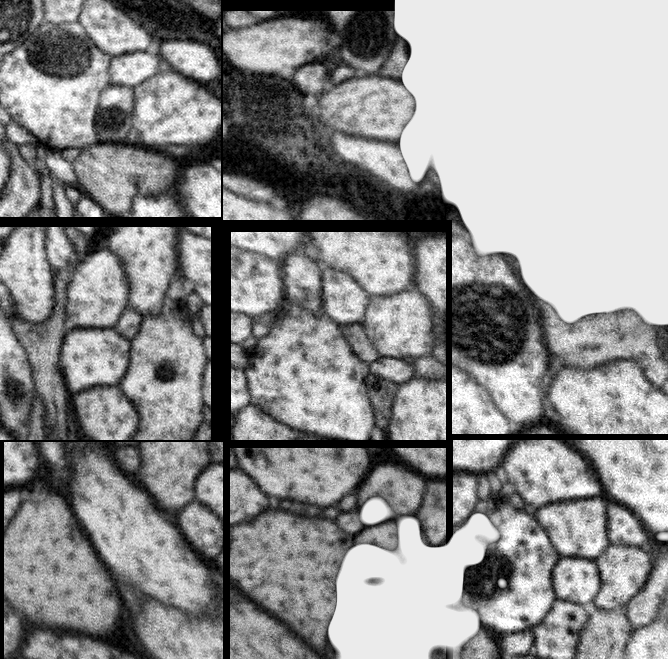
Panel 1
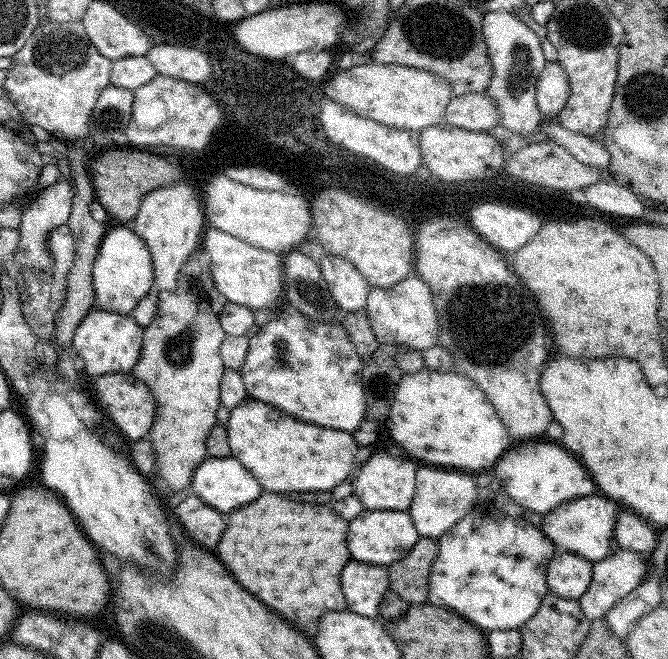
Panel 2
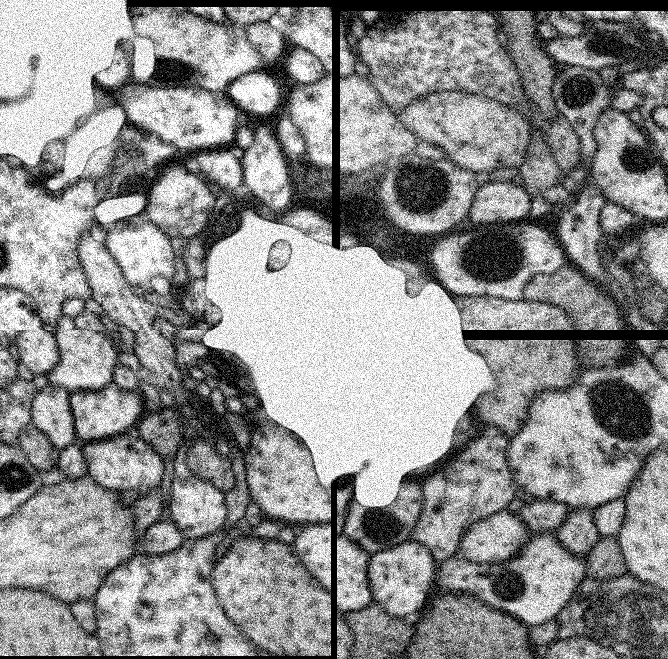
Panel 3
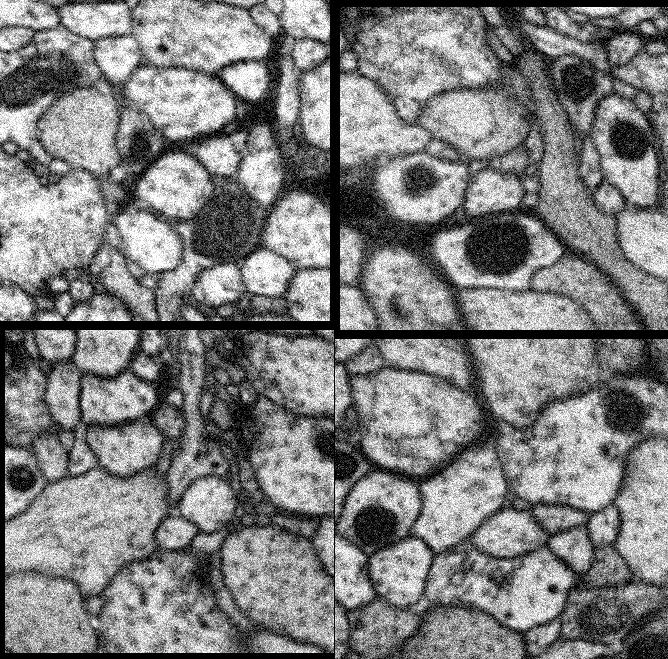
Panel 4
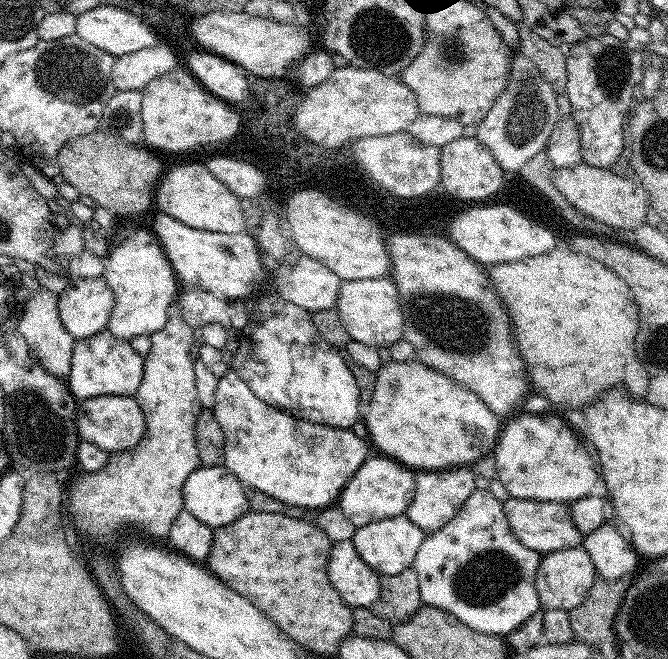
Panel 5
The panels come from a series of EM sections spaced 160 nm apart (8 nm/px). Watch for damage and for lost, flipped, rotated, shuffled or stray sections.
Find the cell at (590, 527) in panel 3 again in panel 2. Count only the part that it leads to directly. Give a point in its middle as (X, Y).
(568, 575)

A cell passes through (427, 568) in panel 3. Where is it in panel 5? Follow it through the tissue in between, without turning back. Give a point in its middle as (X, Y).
(388, 547)

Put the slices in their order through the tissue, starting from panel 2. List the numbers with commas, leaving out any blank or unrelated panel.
2, 1, 5, 4, 3

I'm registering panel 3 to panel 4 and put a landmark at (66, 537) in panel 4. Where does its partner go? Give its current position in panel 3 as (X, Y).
(58, 540)

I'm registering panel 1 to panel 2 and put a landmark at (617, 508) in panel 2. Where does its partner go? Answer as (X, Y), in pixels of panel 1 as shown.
(624, 508)

